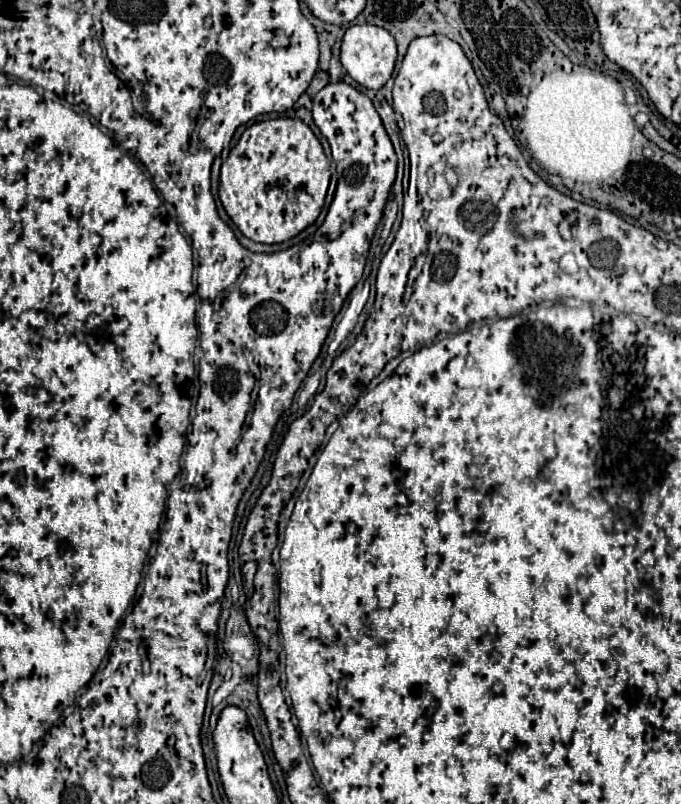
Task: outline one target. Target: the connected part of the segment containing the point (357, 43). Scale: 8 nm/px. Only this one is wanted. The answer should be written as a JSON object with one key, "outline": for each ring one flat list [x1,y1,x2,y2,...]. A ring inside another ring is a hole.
{"outline":[[354,24,346,30,342,38,340,62,354,82,358,82,364,88,378,90,392,76,394,62,396,62,396,42,390,36,390,32,386,32,384,28,378,28,374,24]]}

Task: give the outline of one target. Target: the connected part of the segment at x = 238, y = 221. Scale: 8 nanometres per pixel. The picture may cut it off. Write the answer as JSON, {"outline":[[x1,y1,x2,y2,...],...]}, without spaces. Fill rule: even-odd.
{"outline":[[274,118,248,126,222,164,218,196,240,232,262,244,294,238,320,214,330,184,330,164,314,132,298,118]]}

